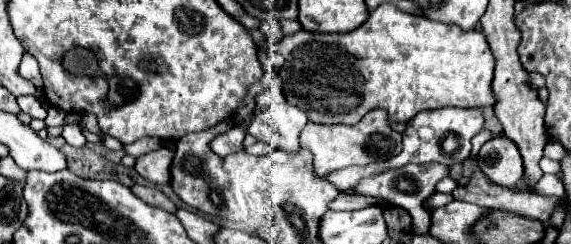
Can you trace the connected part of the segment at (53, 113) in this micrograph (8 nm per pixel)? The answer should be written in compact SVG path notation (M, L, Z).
M50 107L48 109L48 117L44 119L46 121L46 125L48 127L52 127L52 125L64 125L64 117L66 117L66 113L62 111L62 109L58 109L58 107Z

